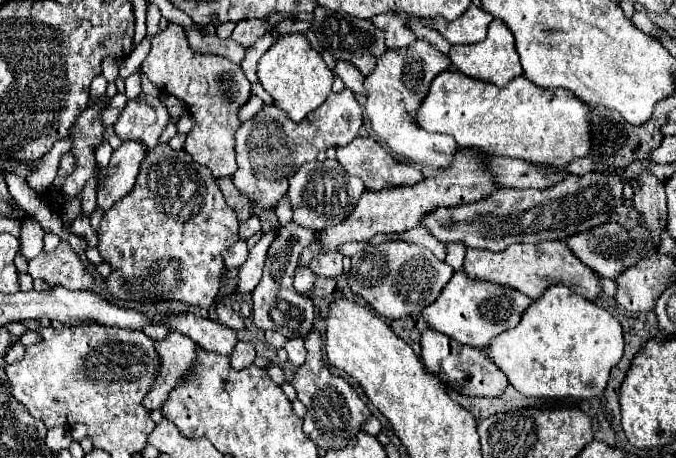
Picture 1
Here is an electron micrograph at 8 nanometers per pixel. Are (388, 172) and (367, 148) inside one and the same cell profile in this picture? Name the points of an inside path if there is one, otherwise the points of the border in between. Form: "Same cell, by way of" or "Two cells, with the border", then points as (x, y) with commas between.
Same cell, by way of (379, 162)

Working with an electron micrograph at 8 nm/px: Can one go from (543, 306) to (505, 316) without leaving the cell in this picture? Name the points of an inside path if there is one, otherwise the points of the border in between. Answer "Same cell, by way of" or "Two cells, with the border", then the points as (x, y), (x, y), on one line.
Two cells, with the border (485, 348), (491, 338), (518, 325), (522, 318), (523, 310), (531, 303), (531, 300)

